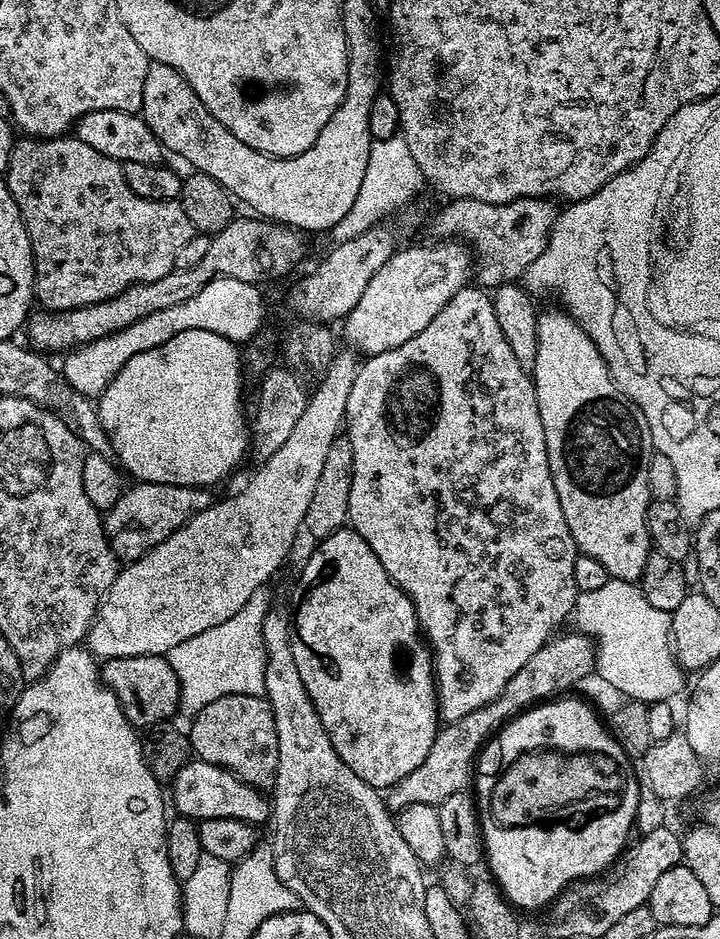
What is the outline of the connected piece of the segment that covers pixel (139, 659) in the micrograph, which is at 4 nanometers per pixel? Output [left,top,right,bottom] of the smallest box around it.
[102,656,180,730]

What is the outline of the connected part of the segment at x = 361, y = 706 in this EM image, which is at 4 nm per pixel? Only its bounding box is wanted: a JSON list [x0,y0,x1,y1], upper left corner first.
[291,526,438,790]

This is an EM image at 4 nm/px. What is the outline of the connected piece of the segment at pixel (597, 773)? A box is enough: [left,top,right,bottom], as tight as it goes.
[474,698,642,909]

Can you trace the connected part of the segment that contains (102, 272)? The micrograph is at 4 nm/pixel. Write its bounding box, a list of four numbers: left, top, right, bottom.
[6,134,194,312]

